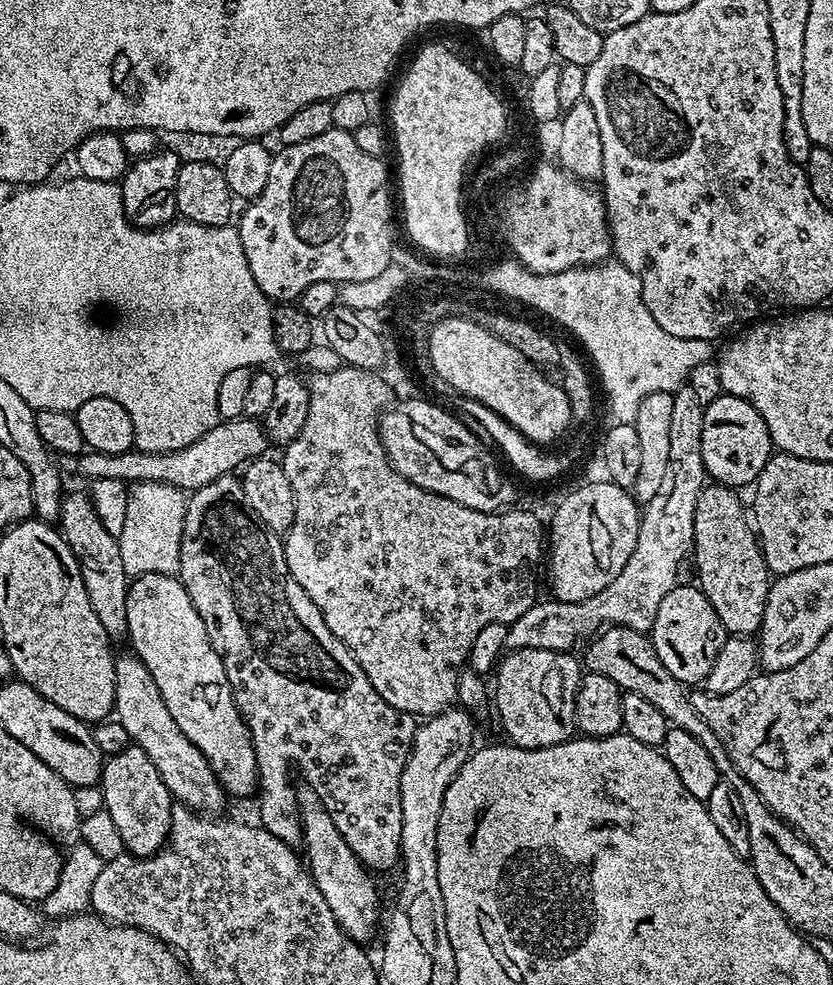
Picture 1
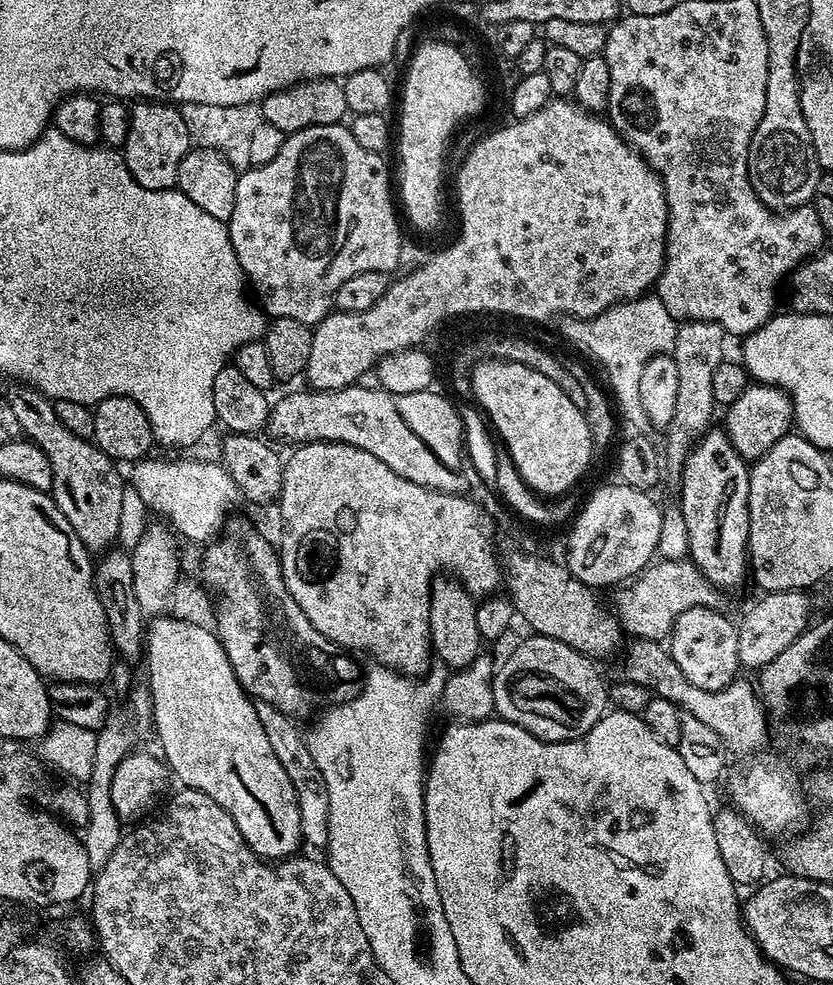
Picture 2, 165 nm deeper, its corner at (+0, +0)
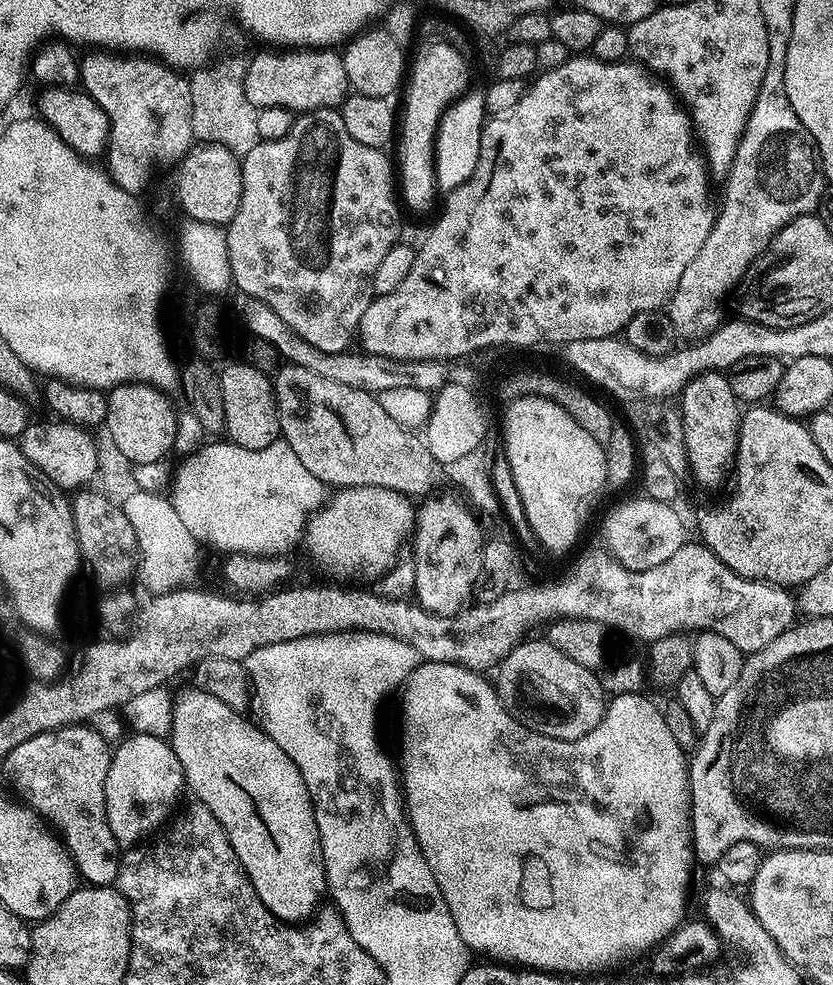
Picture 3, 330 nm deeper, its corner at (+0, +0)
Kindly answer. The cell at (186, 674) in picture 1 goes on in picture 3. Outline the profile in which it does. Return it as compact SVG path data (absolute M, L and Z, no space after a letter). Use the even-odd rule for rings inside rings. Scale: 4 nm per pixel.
M203 690L191 691L182 693L178 698L175 697L172 704L172 725L170 727L170 733L172 733L170 745L180 763L183 779L186 781L187 787L192 787L192 792L196 795L193 797L199 803L205 804L214 814L214 818L218 818L222 830L226 830L226 834L230 838L230 846L234 846L234 854L244 868L244 873L250 878L258 898L262 898L266 910L273 912L279 920L289 922L307 921L317 911L318 903L316 904L316 899L319 898L320 891L322 893L325 891L326 877L324 875L324 855L320 849L318 822L312 809L312 799L306 790L306 782L302 778L298 766L294 766L294 762L290 762L286 750L282 750L282 746L278 746L278 742L269 740L268 735L264 733L264 729L260 727L259 723L253 722L251 719L249 719L250 721L244 720L248 718L245 718L241 713L235 712L230 706L226 706L226 702L214 698L209 692Z

